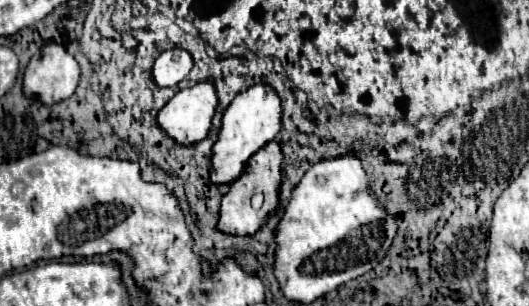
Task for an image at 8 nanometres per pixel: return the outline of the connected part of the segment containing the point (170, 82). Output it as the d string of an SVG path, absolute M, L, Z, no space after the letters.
M184 49L164 51L152 67L152 79L156 87L174 87L190 73L192 65L192 57Z

